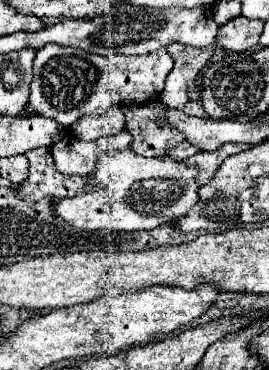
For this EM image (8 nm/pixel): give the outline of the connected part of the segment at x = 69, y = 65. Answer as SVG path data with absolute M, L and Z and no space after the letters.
M49 43L37 51L33 63L33 83L29 105L43 117L51 117L57 123L69 127L83 115L103 115L111 105L145 103L159 97L165 85L165 77L173 69L171 55L161 49L145 57L125 55L91 55L81 49L61 47Z

